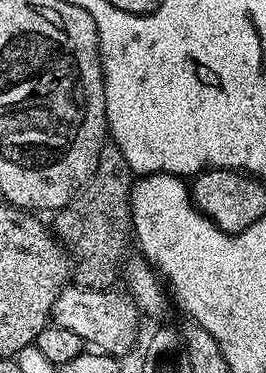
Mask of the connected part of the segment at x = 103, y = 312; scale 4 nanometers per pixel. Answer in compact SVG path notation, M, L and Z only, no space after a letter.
M68 285L59 290L59 295L53 301L50 322L77 333L84 344L91 346L92 343L95 346L92 348L98 349L102 354L123 357L139 335L139 319L141 320L139 308L135 306L131 296L122 290L98 291Z

